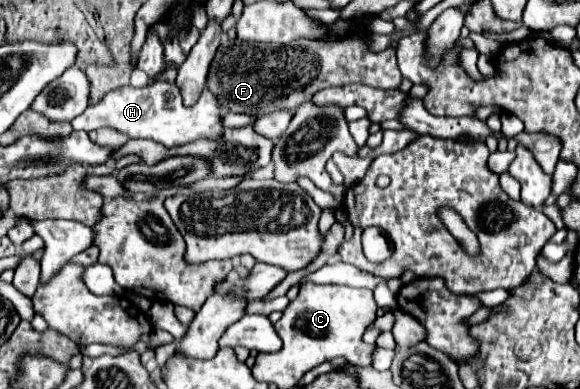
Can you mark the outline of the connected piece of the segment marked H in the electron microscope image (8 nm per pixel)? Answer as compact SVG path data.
M157 81L149 87L143 89L133 89L131 85L119 87L111 93L107 93L99 103L93 103L87 107L83 115L71 121L75 131L93 131L101 127L111 127L119 133L125 133L131 139L151 139L157 141L165 147L177 147L191 143L193 139L201 137L213 137L221 135L223 125L221 125L221 107L213 93L209 89L203 91L201 99L193 107L185 107L181 101L179 87L169 81Z

